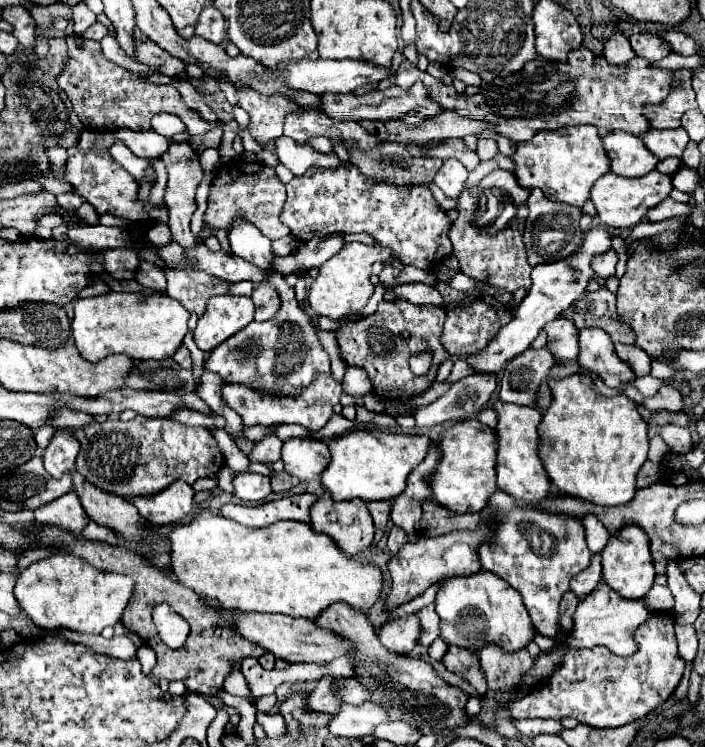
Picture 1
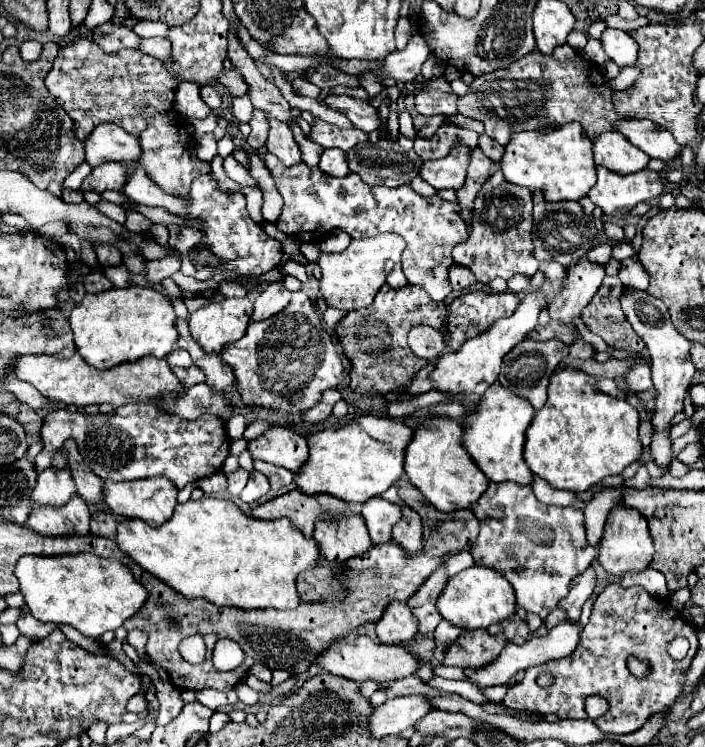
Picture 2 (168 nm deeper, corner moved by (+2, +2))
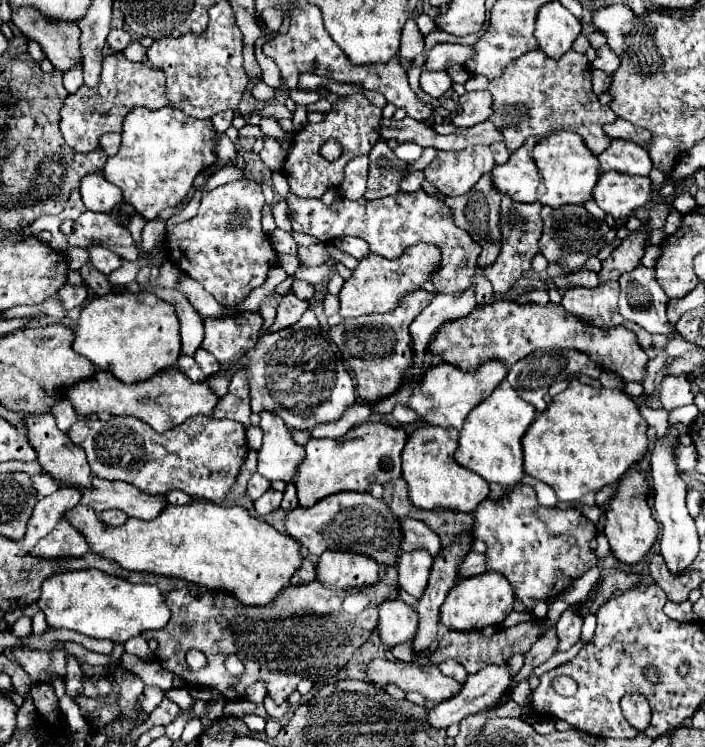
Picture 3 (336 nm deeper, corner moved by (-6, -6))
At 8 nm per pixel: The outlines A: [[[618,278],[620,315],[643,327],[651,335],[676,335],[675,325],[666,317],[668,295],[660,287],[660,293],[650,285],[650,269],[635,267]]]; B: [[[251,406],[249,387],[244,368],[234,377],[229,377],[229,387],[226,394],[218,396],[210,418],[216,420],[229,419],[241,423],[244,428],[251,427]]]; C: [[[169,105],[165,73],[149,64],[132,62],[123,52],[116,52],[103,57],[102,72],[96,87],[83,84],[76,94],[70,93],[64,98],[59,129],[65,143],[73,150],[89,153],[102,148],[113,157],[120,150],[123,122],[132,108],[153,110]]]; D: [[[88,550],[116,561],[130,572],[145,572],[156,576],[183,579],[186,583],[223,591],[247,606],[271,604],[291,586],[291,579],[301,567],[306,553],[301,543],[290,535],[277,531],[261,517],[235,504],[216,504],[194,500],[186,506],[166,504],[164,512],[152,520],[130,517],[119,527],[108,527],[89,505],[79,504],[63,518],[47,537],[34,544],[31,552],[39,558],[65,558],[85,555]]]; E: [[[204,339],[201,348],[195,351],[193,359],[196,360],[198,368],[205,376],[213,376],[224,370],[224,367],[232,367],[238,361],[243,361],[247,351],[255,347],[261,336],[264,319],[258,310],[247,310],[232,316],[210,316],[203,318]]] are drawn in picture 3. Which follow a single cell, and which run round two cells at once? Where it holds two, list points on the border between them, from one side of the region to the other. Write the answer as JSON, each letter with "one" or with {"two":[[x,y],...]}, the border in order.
{"A":"one","B":"one","C":{"two":[[120,134],[117,132],[105,133],[99,139],[100,147]]},"D":{"two":[[65,517],[84,536],[89,549]]},"E":{"two":[[201,348],[205,349],[215,359],[220,370]]}}

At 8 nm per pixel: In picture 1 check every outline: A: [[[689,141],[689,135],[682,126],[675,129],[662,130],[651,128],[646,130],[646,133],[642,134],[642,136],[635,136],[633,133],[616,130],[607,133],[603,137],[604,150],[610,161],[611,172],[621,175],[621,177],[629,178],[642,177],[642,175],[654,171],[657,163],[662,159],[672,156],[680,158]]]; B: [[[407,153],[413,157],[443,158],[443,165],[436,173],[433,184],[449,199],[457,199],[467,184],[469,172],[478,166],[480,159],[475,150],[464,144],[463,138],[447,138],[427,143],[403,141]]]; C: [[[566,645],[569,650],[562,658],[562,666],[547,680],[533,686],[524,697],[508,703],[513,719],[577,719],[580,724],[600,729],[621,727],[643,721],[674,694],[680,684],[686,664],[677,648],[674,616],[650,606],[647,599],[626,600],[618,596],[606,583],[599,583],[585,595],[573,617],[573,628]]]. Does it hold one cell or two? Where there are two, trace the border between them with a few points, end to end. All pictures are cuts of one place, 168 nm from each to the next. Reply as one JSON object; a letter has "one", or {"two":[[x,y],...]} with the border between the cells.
{"A":{"two":[[641,136],[643,144],[660,160]]},"B":{"two":[[444,159],[446,157],[455,157],[469,171]]},"C":{"two":[[657,611],[633,633],[636,650],[628,656],[615,654],[603,645],[569,650]]}}

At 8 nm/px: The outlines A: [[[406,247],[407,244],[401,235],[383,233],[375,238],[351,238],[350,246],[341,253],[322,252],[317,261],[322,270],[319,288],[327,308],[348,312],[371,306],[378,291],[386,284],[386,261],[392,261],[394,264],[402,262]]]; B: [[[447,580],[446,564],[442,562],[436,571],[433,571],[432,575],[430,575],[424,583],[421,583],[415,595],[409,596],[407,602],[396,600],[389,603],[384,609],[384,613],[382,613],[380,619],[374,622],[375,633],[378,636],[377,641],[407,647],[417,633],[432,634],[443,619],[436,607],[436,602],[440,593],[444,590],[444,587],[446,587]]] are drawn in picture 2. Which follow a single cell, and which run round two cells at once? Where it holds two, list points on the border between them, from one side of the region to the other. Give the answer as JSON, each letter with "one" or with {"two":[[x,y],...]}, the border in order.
{"A":"one","B":{"two":[[407,602],[408,608],[418,623],[419,631]]}}

